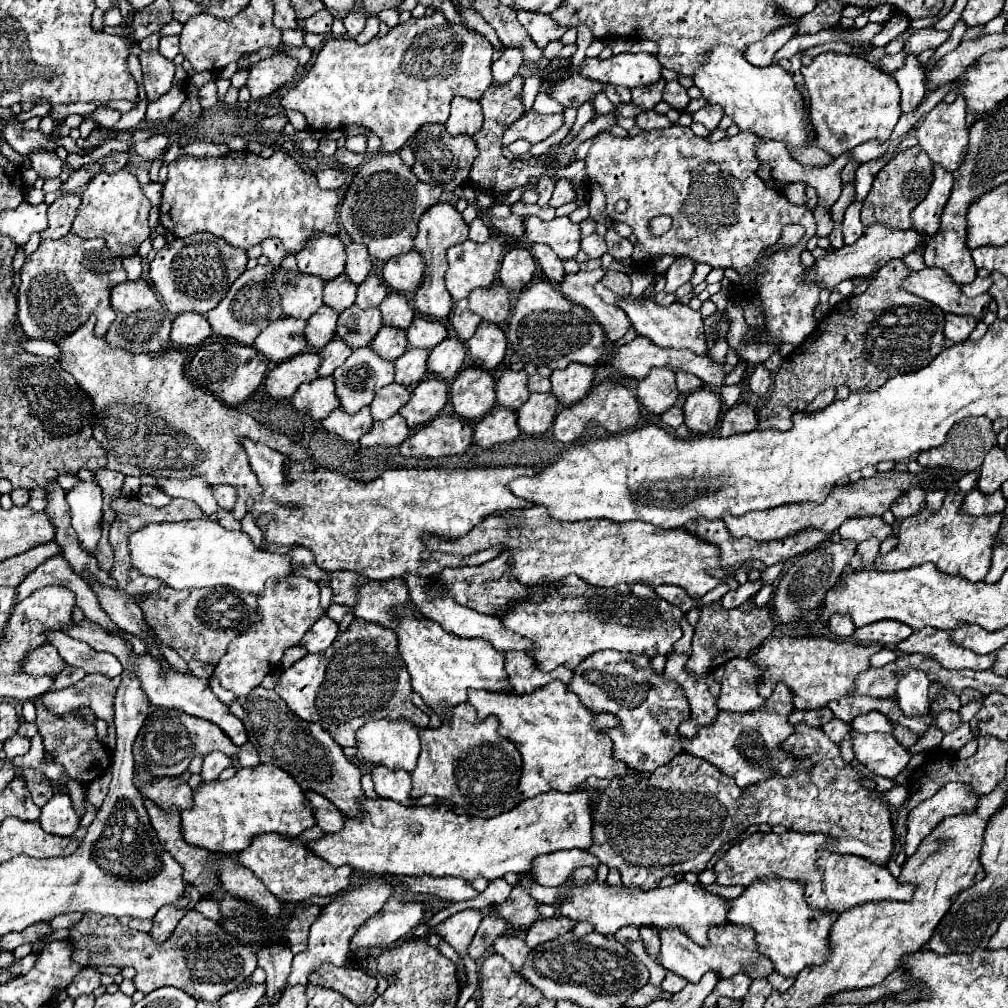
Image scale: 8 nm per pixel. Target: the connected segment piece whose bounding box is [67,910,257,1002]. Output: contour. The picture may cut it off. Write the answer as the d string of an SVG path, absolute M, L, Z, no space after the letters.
M189 910L177 924L175 932L169 936L169 940L165 942L155 942L153 936L149 936L149 932L139 932L139 930L131 930L127 926L123 926L117 918L107 918L107 916L95 916L91 912L87 912L75 926L69 928L69 938L67 938L73 946L73 962L77 962L79 966L89 966L89 968L101 968L101 966L133 966L135 968L135 988L141 990L143 994L149 994L157 988L163 986L175 986L185 990L189 996L193 998L201 998L207 1002L217 1002L221 996L225 996L227 992L235 990L241 986L241 982L257 968L257 958L253 952L247 952L247 948L243 948L241 944L235 944L235 938L229 936L227 932L223 932L223 928L205 918L203 914Z

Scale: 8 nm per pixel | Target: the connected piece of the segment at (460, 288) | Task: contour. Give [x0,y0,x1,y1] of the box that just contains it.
[445,236,503,300]

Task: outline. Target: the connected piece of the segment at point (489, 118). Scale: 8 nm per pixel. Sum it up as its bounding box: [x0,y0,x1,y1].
[469,76,615,206]

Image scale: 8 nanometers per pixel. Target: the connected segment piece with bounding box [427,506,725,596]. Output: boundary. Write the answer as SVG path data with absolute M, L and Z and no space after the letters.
M543 506L501 512L499 516L483 520L483 524L475 526L459 540L443 542L431 538L427 544L431 550L459 556L491 546L505 546L513 552L511 574L527 586L537 584L541 578L555 582L569 574L577 574L587 584L599 588L613 588L619 582L625 582L627 586L643 582L653 588L659 584L673 584L685 588L689 596L705 596L709 590L719 586L719 582L725 582L709 574L709 570L723 568L721 550L685 528L665 530L643 522L619 524L613 520L563 522L551 518Z

